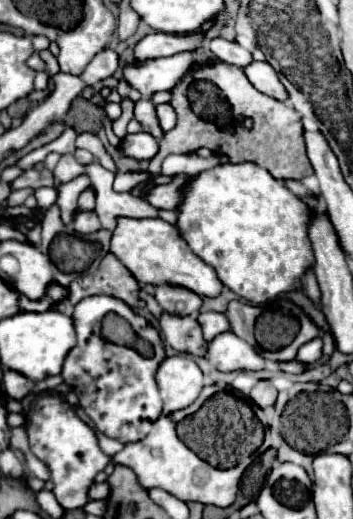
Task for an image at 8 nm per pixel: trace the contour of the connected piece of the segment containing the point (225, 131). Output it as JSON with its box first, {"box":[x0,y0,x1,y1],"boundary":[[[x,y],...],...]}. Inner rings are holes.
{"box":[148,60,314,180],"boundary":[[[216,60],[214,64],[194,64],[194,68],[190,68],[190,72],[186,72],[186,76],[170,92],[170,106],[178,114],[178,124],[174,130],[166,132],[162,140],[158,140],[160,150],[148,164],[150,174],[160,174],[160,164],[168,154],[190,154],[202,146],[210,148],[214,154],[226,154],[230,162],[254,162],[266,168],[274,178],[302,180],[304,176],[310,176],[314,172],[306,156],[300,114],[286,102],[274,100],[272,96],[258,92],[248,82],[242,68],[226,64],[222,60]],[[208,92],[224,94],[224,100],[230,104],[230,124],[218,126],[214,120],[206,120],[192,110],[192,106],[210,104]],[[246,116],[254,118],[252,130],[244,130],[238,126],[238,120]]]}

